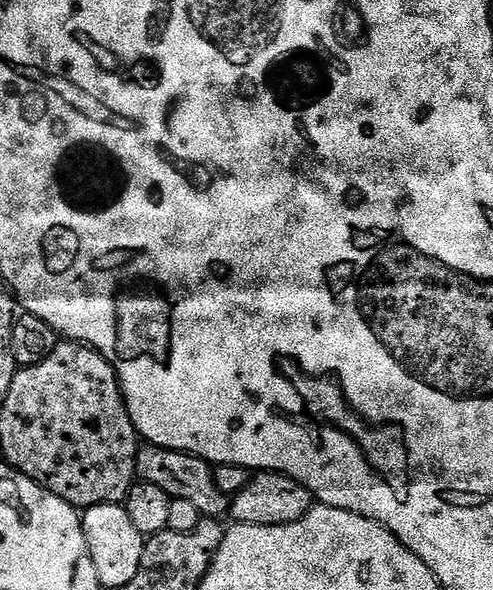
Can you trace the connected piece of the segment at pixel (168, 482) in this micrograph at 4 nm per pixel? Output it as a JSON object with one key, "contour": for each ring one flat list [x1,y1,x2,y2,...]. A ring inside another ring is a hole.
{"contour":[[145,443,136,450,136,476,150,486,159,486,174,500,191,502,204,518,224,518,230,512,229,497,218,490,212,478,213,469,208,461,188,452,175,452,173,448,159,448,156,444]]}

